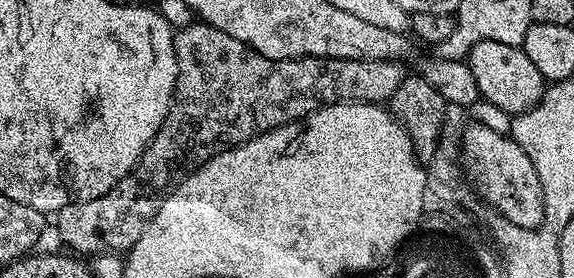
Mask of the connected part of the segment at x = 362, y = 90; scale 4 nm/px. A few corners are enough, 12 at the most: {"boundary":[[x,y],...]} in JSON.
{"boundary":[[174,32],[174,97],[138,165],[57,212],[71,253],[125,254],[171,189],[329,104],[382,104],[397,60],[264,58]]}

